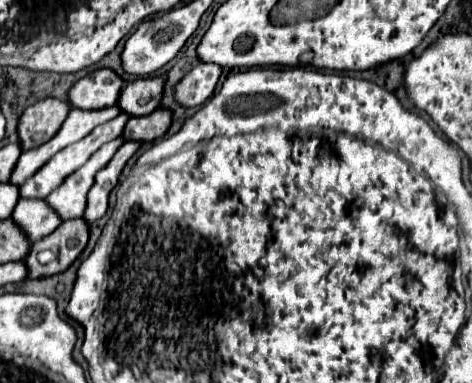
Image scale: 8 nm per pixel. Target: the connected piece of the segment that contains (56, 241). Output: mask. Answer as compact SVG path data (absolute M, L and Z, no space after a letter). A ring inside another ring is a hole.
M83 218L63 222L53 234L45 236L43 240L31 246L29 254L23 260L29 270L27 278L45 278L67 270L83 252L83 248L87 246L87 240L89 240L89 226L83 224ZM41 250L51 250L57 254L57 258L43 266L37 262L37 254Z

